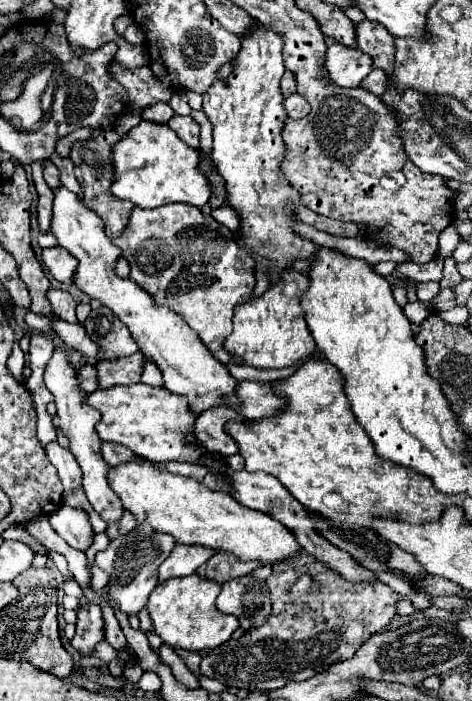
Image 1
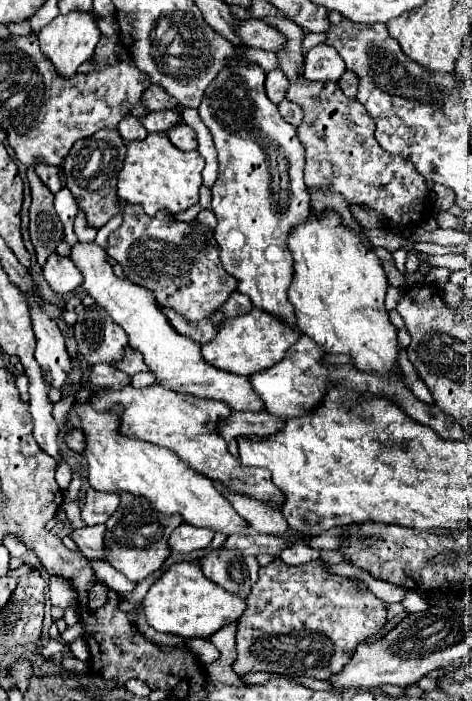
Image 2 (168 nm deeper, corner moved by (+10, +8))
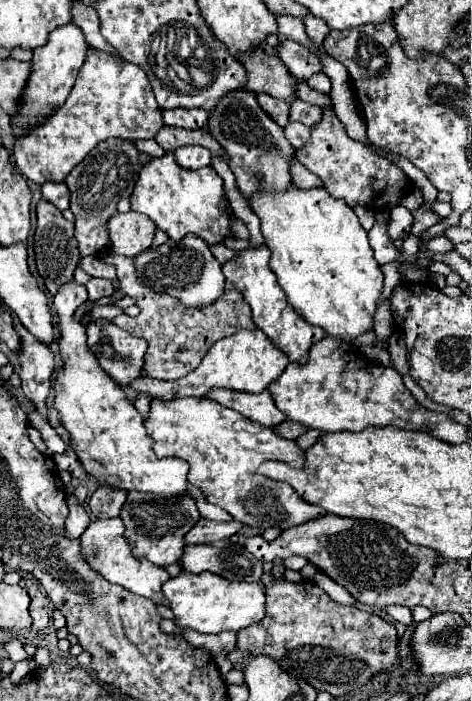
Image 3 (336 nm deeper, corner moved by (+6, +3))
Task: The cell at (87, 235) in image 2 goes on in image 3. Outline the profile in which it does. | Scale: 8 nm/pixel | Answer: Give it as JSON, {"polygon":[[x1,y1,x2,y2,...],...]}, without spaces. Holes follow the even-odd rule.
{"polygon":[[105,251,103,261,115,265,117,279,119,279,119,291,135,297,135,303,141,309,141,313,137,315,139,319,133,321,135,331,149,331,149,333,159,331,149,339,149,349,145,353,145,375,149,377,169,379,169,381,185,377,189,371,193,371,201,363,207,349,215,341,229,337,237,333,239,329,253,329,255,325,251,317,251,307,245,303,243,295,229,283,225,285,225,295,217,303,209,307,201,307,201,309,187,309,177,299,169,295,157,295,149,287,141,285,137,281,131,257,117,255,113,251],[151,327,157,327,157,329,151,329]]}

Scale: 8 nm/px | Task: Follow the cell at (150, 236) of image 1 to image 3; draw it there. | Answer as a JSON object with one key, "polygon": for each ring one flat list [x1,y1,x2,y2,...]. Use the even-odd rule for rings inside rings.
{"polygon":[[185,235,181,243,165,243,155,249,135,255,135,271,141,283,149,285,155,293,167,293,175,297,185,307,207,307,221,299,225,289,225,277,221,273,221,263,213,257,209,247,197,235]]}

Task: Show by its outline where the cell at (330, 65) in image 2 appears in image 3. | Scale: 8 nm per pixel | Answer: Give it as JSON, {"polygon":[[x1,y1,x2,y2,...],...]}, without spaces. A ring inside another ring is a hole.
{"polygon":[[325,73,311,75,311,77,307,79,307,83,309,83,311,89,315,89,315,91,319,91,319,93,329,93,329,91,331,91,331,79,329,79]]}

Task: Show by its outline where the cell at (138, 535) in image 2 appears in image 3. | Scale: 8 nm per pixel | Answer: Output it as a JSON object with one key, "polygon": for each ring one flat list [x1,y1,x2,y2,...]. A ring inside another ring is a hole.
{"polygon":[[129,491,127,501,121,509,121,519,125,523,125,539,139,559,147,559,155,565,171,565,177,563,183,555,183,537,197,523,199,511,195,507,195,499,189,495,177,499,165,499,159,495,147,495]]}

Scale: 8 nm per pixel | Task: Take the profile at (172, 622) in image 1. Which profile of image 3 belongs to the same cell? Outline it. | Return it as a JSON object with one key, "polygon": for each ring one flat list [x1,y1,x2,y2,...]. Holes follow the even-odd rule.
{"polygon":[[181,571,177,577,163,585,167,607,173,611,177,629,193,629,199,633,223,633,239,631,265,617,265,595,261,583,233,583,215,573,191,573]]}

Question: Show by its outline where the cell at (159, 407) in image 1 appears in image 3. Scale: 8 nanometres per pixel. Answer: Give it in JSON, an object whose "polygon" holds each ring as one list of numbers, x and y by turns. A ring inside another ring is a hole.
{"polygon":[[195,397,171,401,151,399,147,435,153,439,153,449,159,457,185,459,191,465,189,483,199,487,209,503,219,505,239,523,259,529,289,529,323,513,319,507,305,503,293,487,281,487,281,483,257,475,257,467,269,459,301,467,303,449,299,449,295,441,277,437,269,427,261,427,259,423,245,419,245,415,221,407,217,401]]}

